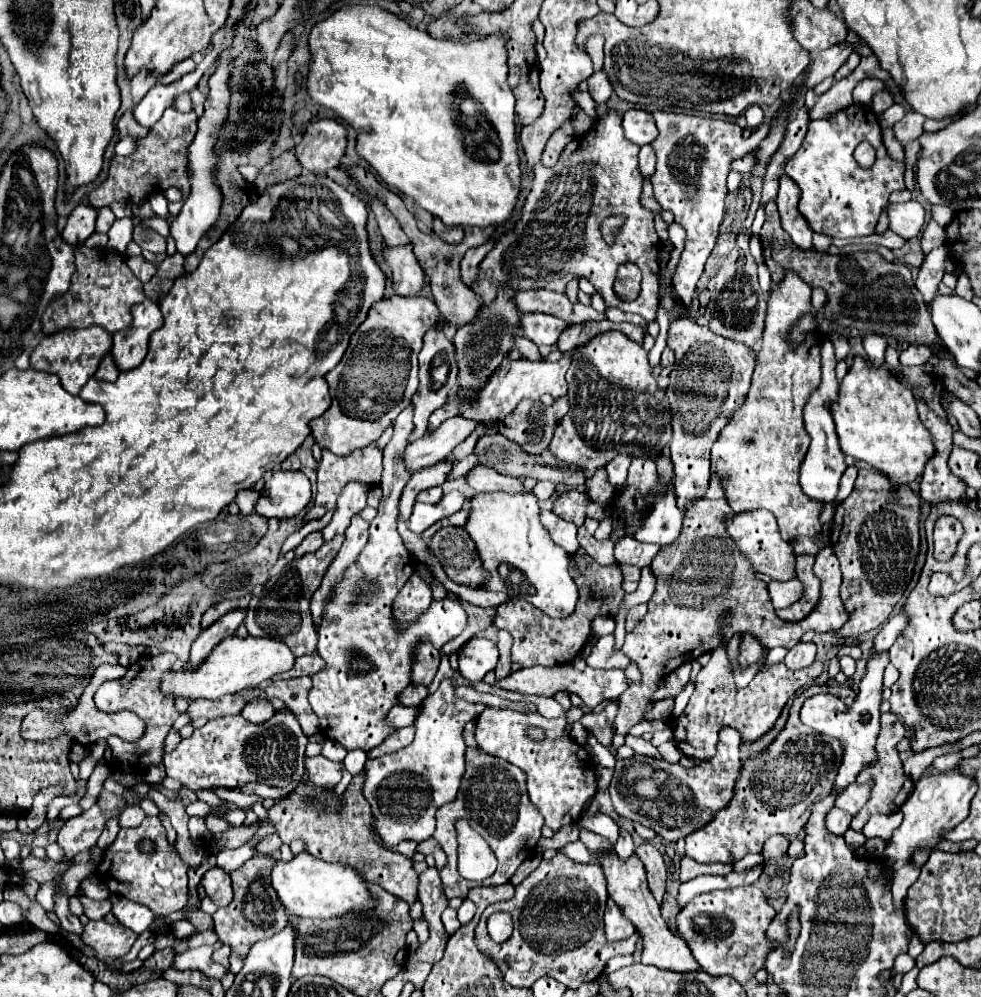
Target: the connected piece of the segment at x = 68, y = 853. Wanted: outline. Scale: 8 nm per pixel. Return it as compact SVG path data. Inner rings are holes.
M94 805L92 809L84 811L80 817L68 819L64 823L64 827L58 833L58 845L64 849L64 857L62 863L70 863L74 859L74 855L86 851L88 847L96 845L106 819L116 817L118 813L110 813L104 815L98 805Z

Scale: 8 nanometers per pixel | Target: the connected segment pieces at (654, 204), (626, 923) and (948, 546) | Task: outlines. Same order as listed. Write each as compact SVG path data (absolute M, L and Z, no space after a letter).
M648 179L644 181L644 191L642 191L642 205L644 205L646 209L654 211L654 213L662 213L662 209L660 209L660 205L658 205L658 201L654 199L654 193L652 193L652 183L650 183Z
M608 897L608 903L606 903L604 923L606 923L608 941L622 941L624 937L630 937L634 933L634 925L630 923L630 919L624 917L620 905L616 905L610 897Z
M940 517L934 529L936 559L950 559L962 537L962 525L952 517Z

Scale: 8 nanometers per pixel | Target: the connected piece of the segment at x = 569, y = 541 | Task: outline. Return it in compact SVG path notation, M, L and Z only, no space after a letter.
M542 511L542 521L544 521L544 527L550 531L552 539L556 543L560 543L568 555L574 555L578 551L578 539L576 539L576 525L574 523L568 523L560 517L556 517L552 511Z

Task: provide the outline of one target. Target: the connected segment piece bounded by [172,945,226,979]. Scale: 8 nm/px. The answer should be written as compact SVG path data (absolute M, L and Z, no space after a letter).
M208 945L198 947L198 949L188 949L184 953L176 953L172 967L178 971L198 969L204 975L214 977L214 979L222 979L222 975L226 973L226 967L212 961L212 947L208 947Z

